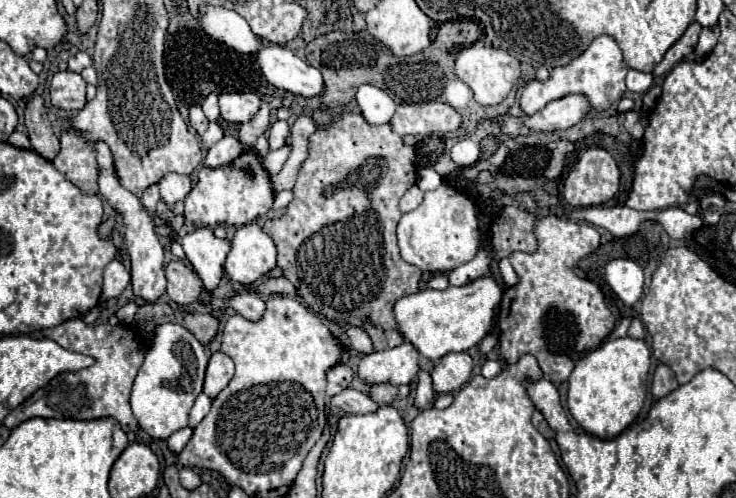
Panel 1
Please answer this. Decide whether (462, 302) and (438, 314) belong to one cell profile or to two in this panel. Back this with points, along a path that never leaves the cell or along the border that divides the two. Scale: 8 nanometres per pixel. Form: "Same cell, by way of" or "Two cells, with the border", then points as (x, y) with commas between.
Same cell, by way of (451, 314)

